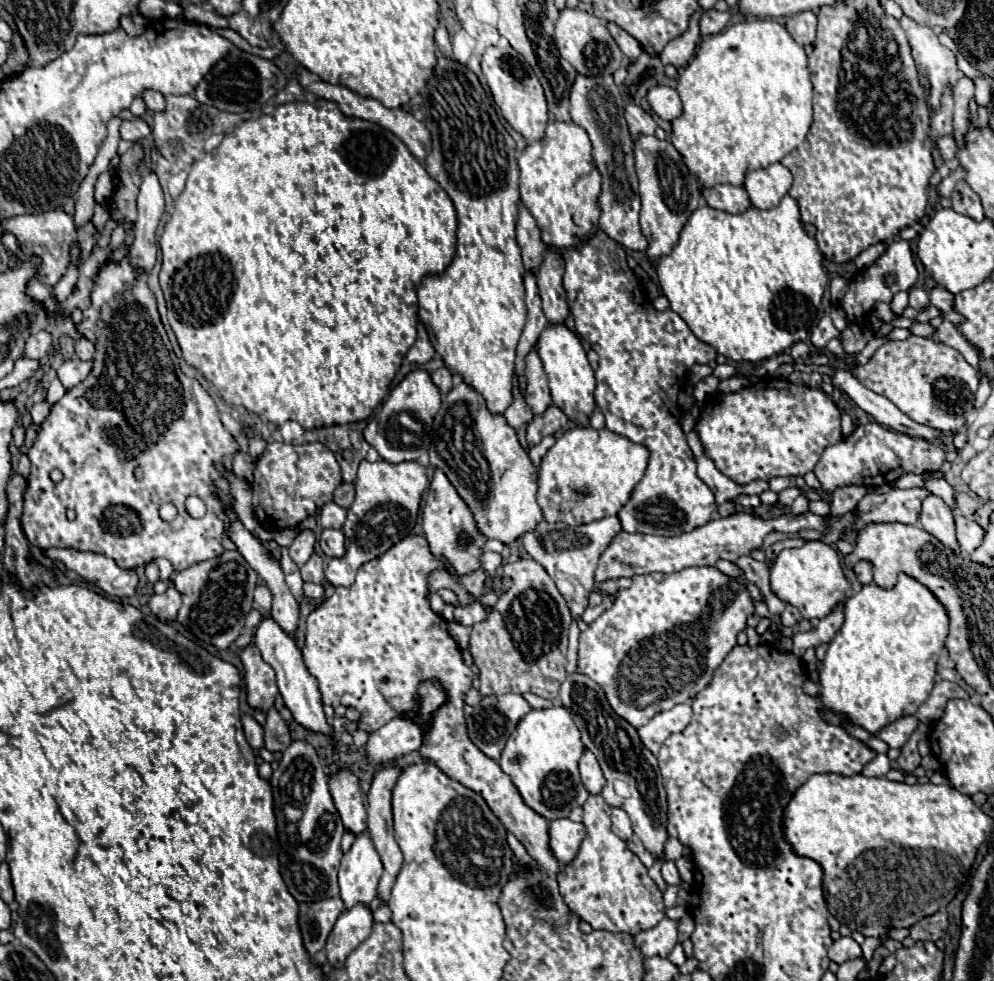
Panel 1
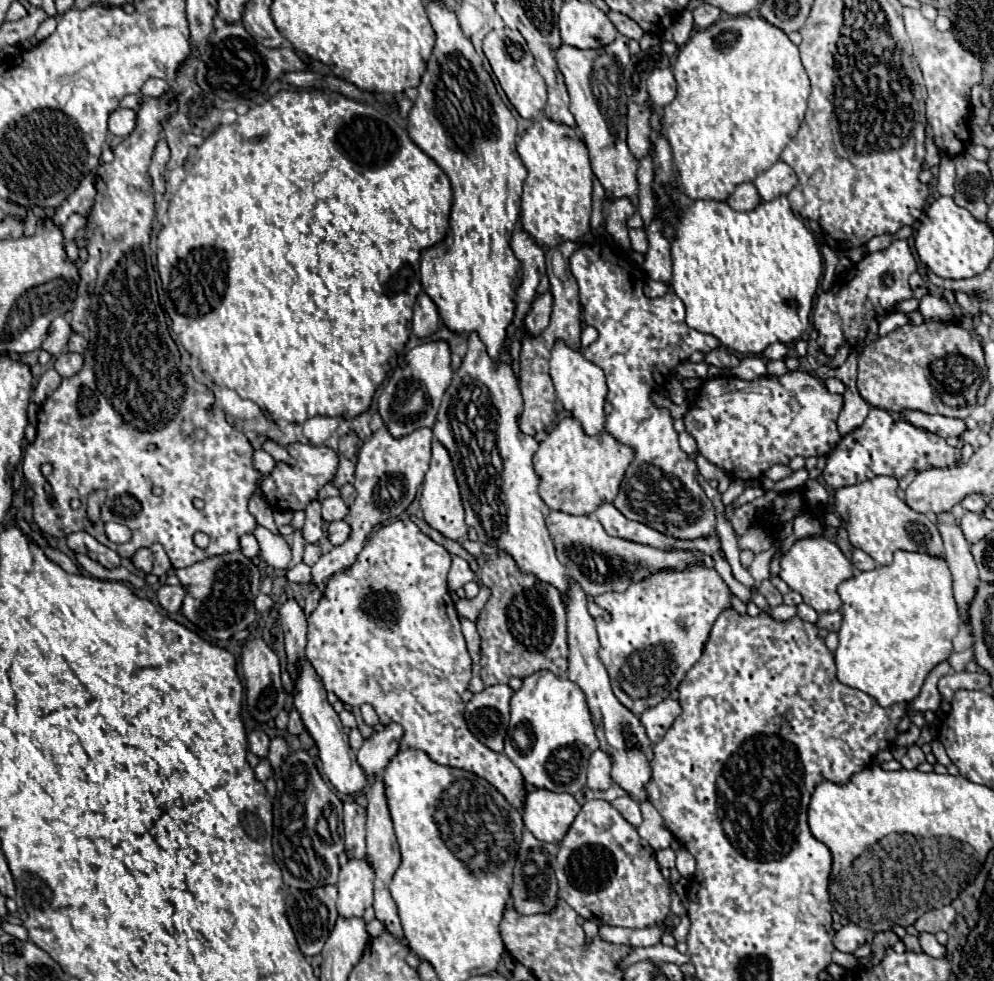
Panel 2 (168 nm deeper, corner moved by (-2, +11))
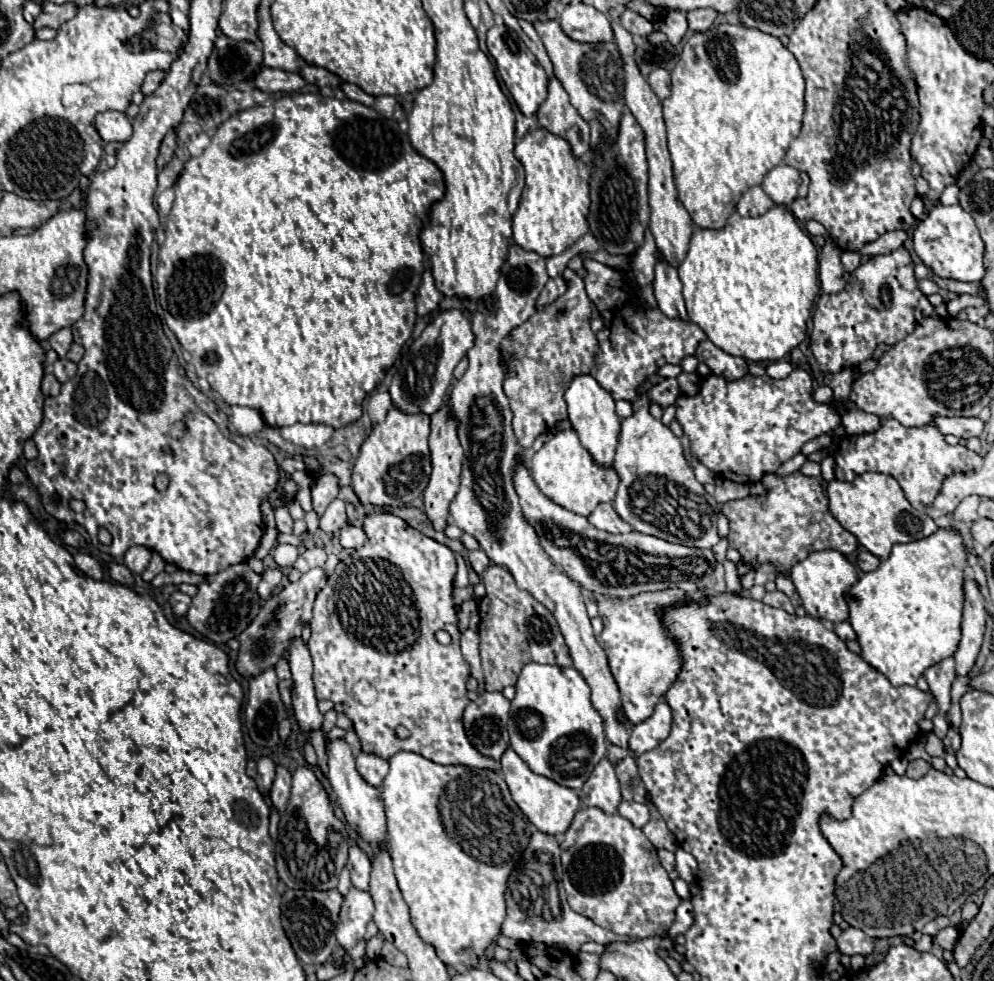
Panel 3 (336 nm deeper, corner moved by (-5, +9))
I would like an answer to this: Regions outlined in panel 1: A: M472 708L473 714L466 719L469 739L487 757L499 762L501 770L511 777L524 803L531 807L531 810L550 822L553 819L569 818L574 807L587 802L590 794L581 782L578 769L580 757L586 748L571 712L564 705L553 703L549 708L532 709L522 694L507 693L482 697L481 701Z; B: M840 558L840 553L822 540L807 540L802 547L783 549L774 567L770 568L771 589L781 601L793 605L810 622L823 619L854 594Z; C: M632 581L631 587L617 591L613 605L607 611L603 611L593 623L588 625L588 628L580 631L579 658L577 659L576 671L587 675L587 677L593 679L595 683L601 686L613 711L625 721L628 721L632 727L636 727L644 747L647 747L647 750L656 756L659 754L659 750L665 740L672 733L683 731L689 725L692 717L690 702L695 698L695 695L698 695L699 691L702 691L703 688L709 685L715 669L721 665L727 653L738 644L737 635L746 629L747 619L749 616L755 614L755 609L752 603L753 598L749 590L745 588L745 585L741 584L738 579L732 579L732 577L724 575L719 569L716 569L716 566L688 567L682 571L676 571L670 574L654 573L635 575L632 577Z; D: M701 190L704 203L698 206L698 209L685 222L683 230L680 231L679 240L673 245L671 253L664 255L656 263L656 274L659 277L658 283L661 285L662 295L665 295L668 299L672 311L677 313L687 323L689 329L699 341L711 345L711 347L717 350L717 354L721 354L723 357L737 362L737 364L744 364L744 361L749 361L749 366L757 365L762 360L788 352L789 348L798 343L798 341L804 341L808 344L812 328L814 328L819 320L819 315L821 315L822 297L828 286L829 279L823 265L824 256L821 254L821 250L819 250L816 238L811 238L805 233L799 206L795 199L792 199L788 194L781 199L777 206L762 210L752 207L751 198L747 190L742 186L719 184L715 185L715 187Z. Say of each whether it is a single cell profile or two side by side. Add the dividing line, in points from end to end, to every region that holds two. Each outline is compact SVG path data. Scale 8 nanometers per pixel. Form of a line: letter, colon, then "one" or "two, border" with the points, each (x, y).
A: two, border (531, 708), (516, 723), (508, 735), (498, 761)
B: one
C: two, border (689, 704), (675, 704), (667, 710), (657, 712), (645, 724), (636, 728)
D: two, border (704, 203), (732, 214), (742, 212), (749, 206), (751, 207)

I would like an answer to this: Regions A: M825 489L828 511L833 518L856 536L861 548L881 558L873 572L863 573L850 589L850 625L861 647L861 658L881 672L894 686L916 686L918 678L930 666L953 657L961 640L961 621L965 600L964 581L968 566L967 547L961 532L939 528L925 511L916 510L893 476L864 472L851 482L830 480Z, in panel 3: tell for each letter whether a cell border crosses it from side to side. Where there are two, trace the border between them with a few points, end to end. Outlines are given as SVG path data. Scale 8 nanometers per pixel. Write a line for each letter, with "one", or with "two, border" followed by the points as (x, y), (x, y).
A: two, border (938, 529), (924, 537), (896, 543), (890, 549), (887, 556), (881, 560)

